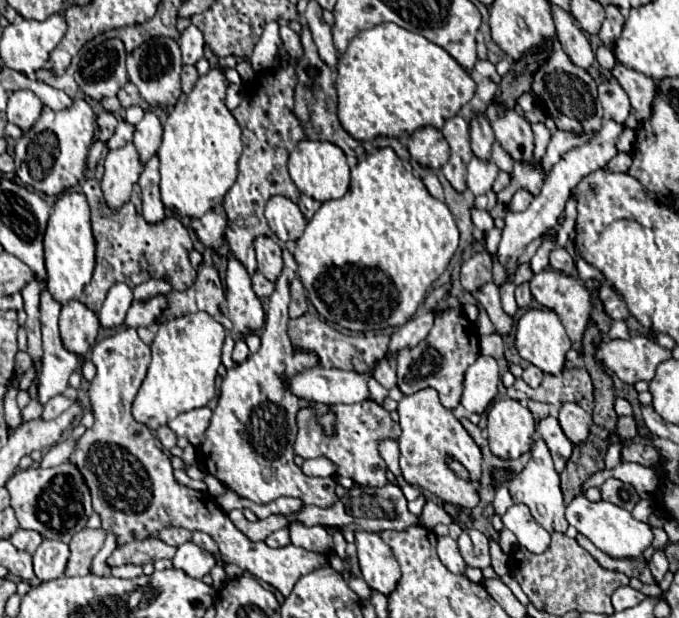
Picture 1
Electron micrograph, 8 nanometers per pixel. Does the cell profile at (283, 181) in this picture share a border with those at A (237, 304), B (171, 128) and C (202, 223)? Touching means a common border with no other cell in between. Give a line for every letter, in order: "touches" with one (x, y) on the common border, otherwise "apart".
A: touches (241, 263)
B: touches (238, 158)
C: touches (226, 222)

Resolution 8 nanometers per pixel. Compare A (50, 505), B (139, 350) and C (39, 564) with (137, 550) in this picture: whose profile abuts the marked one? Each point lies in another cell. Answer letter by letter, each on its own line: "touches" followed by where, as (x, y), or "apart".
A: apart
B: touches (136, 538)
C: apart

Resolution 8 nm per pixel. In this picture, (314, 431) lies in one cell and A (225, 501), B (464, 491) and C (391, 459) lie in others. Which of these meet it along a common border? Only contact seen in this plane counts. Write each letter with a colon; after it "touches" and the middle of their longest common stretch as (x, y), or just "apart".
A: apart
B: touches (400, 430)
C: touches (380, 454)

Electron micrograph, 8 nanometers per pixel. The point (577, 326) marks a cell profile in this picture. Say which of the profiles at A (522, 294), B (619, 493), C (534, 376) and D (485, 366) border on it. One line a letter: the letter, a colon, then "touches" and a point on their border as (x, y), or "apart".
A: touches (531, 293)
B: apart
C: apart
D: apart

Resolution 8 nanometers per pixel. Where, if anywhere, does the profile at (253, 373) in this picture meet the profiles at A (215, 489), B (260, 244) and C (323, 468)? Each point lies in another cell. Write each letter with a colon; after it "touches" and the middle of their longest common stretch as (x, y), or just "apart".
A: touches (218, 479)
B: touches (282, 265)
C: touches (315, 476)

